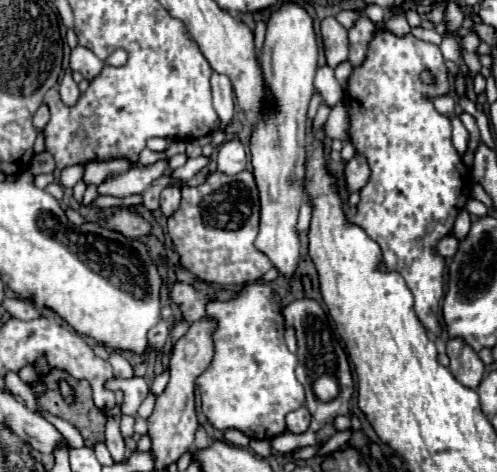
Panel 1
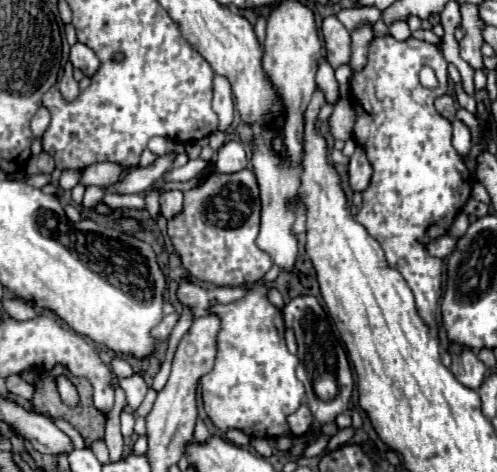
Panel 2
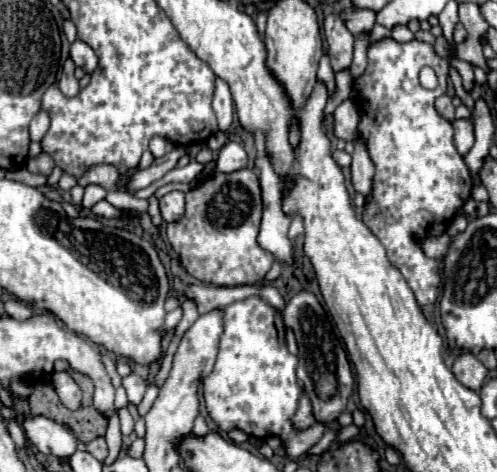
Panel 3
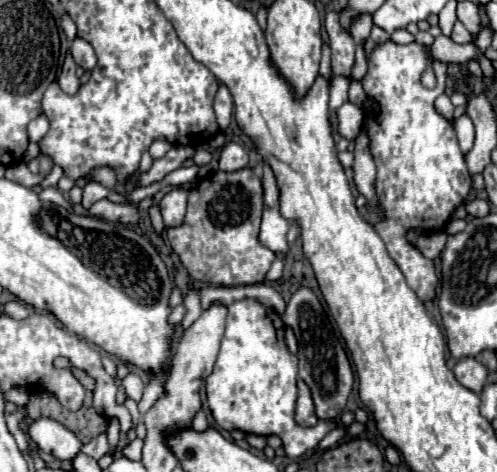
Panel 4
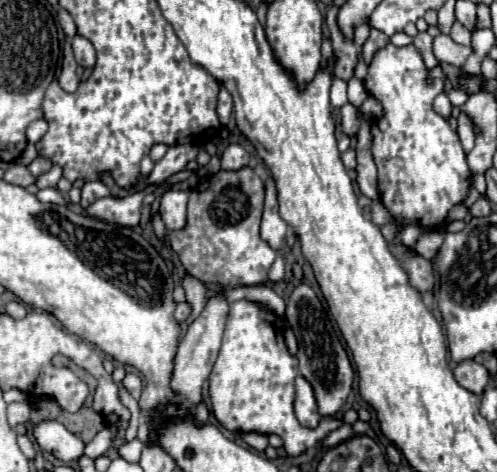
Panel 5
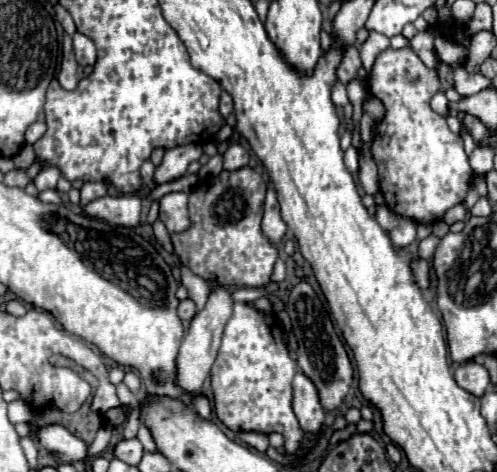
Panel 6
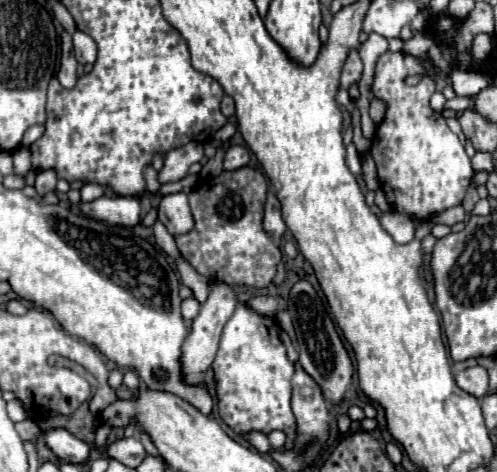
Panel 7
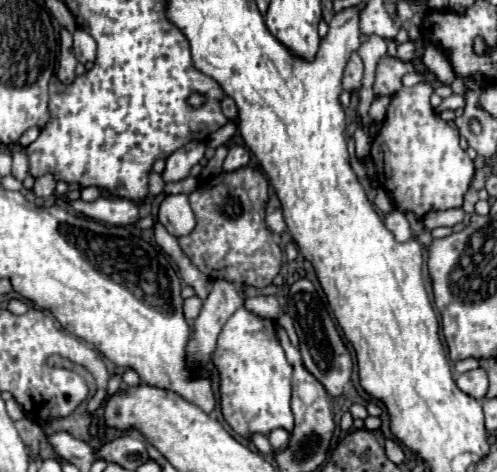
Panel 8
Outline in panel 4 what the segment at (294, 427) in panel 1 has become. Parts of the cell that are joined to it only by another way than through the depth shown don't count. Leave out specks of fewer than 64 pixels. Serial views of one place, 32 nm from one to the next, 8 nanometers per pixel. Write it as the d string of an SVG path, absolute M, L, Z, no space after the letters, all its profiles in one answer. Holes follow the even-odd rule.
M298 380L298 400L296 400L296 422L300 426L316 426L318 416L314 412L312 394L308 392L308 386L304 380Z

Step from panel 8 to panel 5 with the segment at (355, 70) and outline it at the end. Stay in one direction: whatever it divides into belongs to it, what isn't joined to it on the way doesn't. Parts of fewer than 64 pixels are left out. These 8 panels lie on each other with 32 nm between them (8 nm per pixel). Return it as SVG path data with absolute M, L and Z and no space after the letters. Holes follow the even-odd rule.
M332 6L328 10L328 16L326 16L326 22L330 28L330 40L332 40L332 48L334 48L334 56L336 56L334 76L348 82L354 76L354 68L356 68L356 60L358 60L358 48L352 40L346 40L342 36L342 32L338 30L336 14L338 14L338 6Z

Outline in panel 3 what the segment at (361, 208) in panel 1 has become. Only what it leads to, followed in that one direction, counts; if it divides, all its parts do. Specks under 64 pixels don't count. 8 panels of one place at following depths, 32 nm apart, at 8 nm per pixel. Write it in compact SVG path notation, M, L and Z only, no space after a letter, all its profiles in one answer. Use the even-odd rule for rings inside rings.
M386 38L370 46L366 74L356 80L362 92L362 100L358 102L362 110L358 130L366 138L368 154L376 166L372 198L362 220L380 238L390 262L402 272L426 316L432 314L438 298L440 276L438 262L424 256L418 240L446 232L450 220L470 198L472 190L470 170L454 146L452 124L434 108L434 100L446 92L448 66L434 52L432 44L418 40L400 44ZM424 66L434 68L438 76L434 90L426 90L418 82Z

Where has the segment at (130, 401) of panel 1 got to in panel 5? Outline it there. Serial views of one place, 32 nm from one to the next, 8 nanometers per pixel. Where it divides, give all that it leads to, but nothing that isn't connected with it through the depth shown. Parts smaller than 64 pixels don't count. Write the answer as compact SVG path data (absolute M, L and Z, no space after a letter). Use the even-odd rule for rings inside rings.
M128 372L128 374L126 374L126 378L124 378L124 386L128 388L128 392L130 392L134 398L138 398L138 396L140 396L140 392L142 392L142 380L140 380L140 376L138 376L138 374Z

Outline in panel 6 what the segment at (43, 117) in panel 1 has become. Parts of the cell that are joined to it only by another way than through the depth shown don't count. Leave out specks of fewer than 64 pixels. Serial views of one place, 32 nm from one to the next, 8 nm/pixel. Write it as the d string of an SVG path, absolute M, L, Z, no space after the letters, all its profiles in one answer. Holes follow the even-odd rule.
M36 122L36 124L32 124L32 126L26 130L24 144L34 144L44 132L46 132L46 124L44 124L44 122Z

